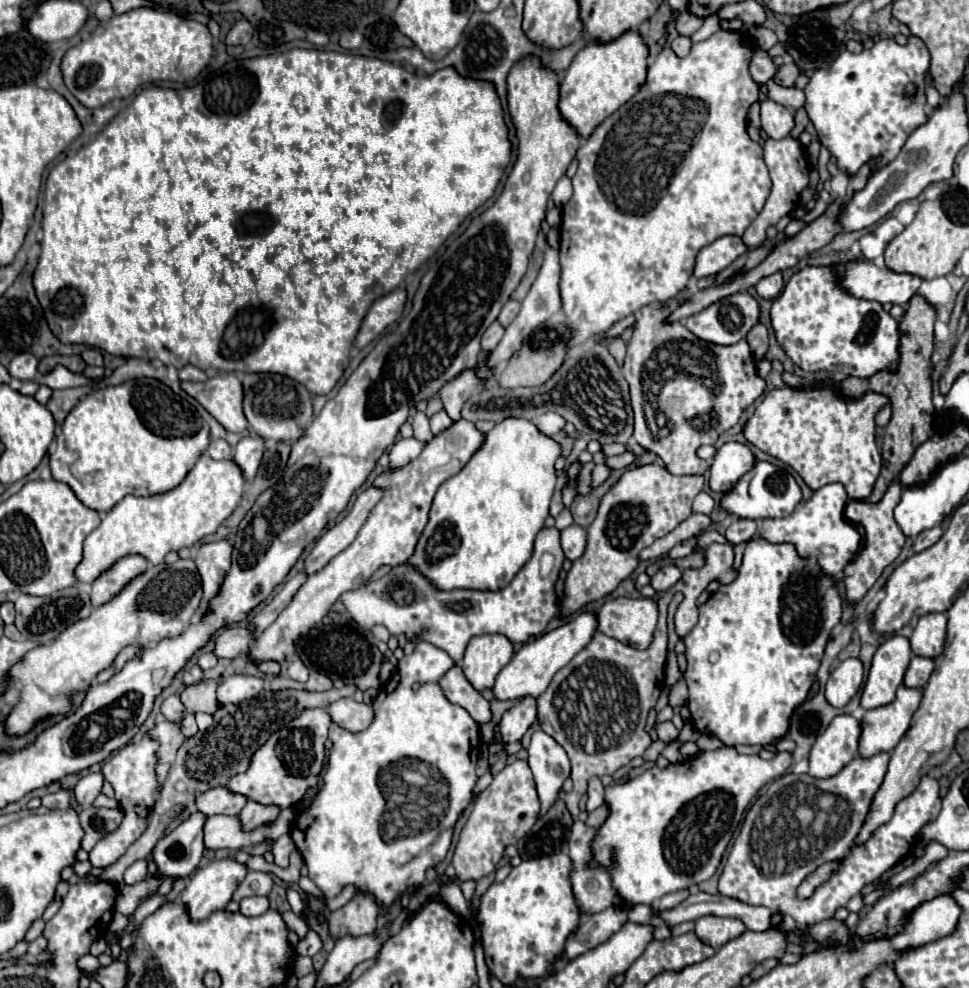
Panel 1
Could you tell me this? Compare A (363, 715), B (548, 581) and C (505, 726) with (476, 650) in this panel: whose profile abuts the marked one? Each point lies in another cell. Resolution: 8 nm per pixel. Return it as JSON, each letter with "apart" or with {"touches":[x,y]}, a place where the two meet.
{"A":"apart","B":{"touches":[485,634]},"C":"apart"}

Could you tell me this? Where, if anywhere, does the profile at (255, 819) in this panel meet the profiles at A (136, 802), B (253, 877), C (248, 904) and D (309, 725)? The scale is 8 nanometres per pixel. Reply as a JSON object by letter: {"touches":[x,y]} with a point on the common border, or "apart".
{"A":"apart","B":"apart","C":"apart","D":{"touches":[264,804]}}

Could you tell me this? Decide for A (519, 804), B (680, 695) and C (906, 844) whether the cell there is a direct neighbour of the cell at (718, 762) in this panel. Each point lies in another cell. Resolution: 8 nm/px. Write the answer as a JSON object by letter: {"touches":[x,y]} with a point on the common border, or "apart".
{"A":"apart","B":"apart","C":{"touches":[753,801]}}

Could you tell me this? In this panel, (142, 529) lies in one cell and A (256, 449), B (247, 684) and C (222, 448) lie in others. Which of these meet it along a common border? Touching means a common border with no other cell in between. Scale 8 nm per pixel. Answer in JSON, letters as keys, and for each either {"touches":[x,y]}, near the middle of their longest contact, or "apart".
{"A":{"touches":[239,468]},"B":"apart","C":{"touches":[216,459]}}

